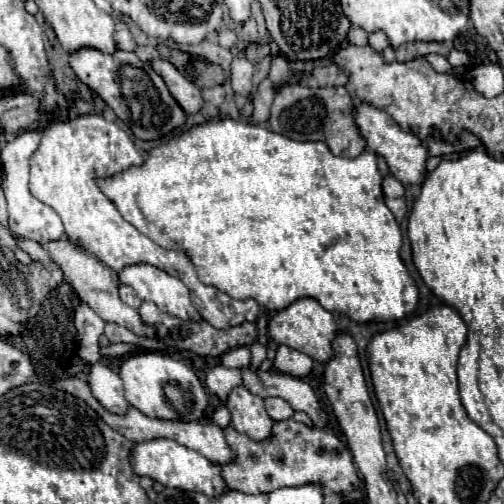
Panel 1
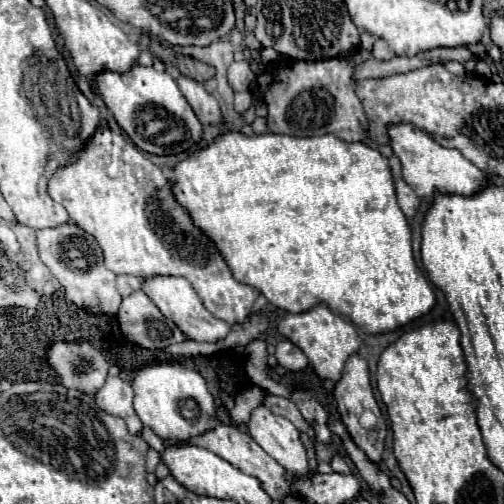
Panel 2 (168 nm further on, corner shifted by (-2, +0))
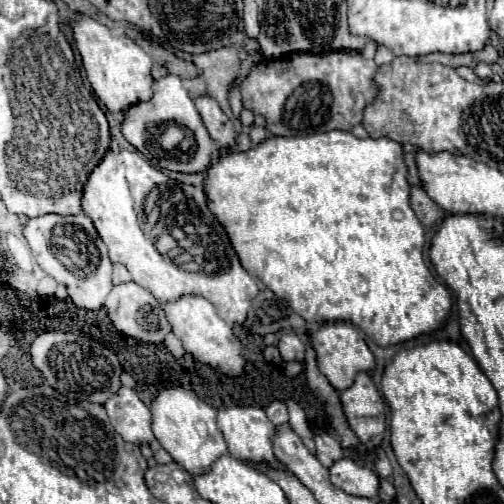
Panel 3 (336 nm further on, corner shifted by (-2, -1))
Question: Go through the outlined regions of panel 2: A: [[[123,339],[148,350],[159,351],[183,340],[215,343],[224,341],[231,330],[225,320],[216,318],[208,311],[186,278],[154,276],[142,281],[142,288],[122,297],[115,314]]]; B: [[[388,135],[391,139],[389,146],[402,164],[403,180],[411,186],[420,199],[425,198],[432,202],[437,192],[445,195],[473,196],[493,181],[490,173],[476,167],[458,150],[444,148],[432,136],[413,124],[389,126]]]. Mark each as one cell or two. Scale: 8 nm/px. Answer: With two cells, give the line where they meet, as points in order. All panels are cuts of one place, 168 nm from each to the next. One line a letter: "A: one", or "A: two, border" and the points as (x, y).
A: two, border (141, 288), (159, 311), (187, 339)
B: one

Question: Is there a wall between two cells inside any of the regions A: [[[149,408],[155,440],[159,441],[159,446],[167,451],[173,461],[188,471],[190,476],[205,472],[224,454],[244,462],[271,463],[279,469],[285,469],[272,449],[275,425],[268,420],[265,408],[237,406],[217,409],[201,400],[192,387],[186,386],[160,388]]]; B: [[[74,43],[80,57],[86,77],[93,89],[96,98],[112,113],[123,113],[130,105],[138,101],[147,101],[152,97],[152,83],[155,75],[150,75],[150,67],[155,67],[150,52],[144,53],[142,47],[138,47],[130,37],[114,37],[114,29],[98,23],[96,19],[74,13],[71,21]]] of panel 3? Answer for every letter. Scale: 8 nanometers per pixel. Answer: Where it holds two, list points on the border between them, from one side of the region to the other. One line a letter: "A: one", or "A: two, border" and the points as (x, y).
A: two, border (218, 409), (216, 411), (216, 423), (229, 453)
B: one

